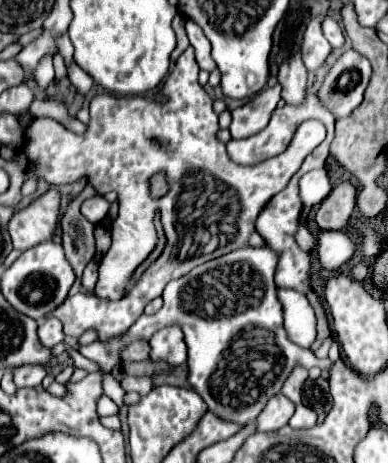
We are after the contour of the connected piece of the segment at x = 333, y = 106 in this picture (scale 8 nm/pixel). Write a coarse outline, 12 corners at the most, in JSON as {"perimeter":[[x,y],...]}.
{"perimeter":[[355,50],[337,58],[317,90],[335,118],[363,102],[369,60]]}

